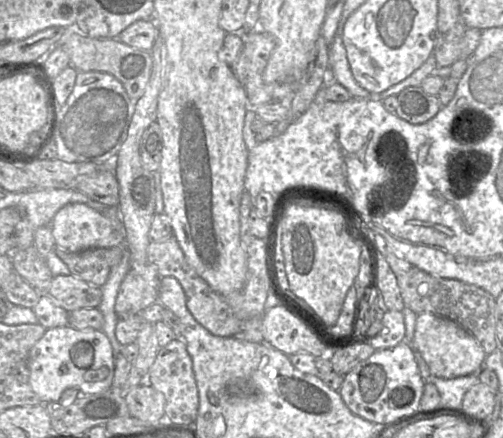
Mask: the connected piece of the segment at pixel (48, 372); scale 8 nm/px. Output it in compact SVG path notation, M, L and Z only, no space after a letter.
M67 325L46 329L28 356L29 383L41 403L59 401L63 392L76 388L83 394L108 390L114 378L114 354L108 337L101 330L75 329Z

